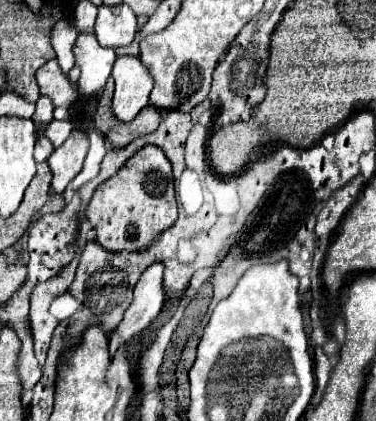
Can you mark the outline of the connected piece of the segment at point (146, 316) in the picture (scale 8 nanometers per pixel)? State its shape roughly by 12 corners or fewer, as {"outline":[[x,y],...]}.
{"outline":[[163,265],[135,285],[133,303],[109,337],[109,353],[129,343],[161,311]]}

